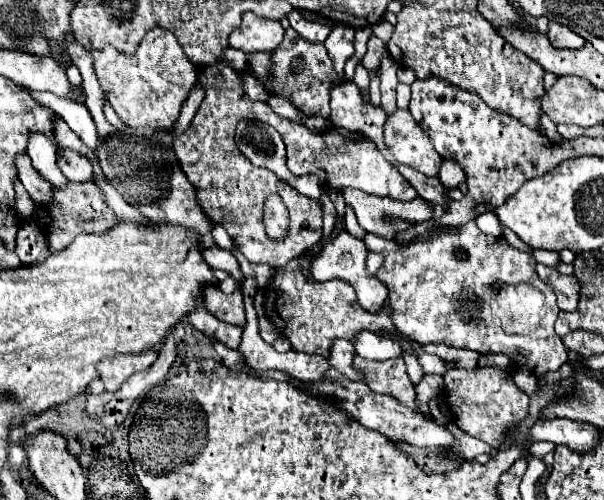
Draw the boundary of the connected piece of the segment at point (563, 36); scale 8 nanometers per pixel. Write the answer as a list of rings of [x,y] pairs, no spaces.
[[[551,23],[549,25],[549,33],[547,37],[551,39],[553,47],[563,47],[563,49],[579,49],[585,45],[585,39],[575,35],[575,31],[559,25],[559,23]]]

